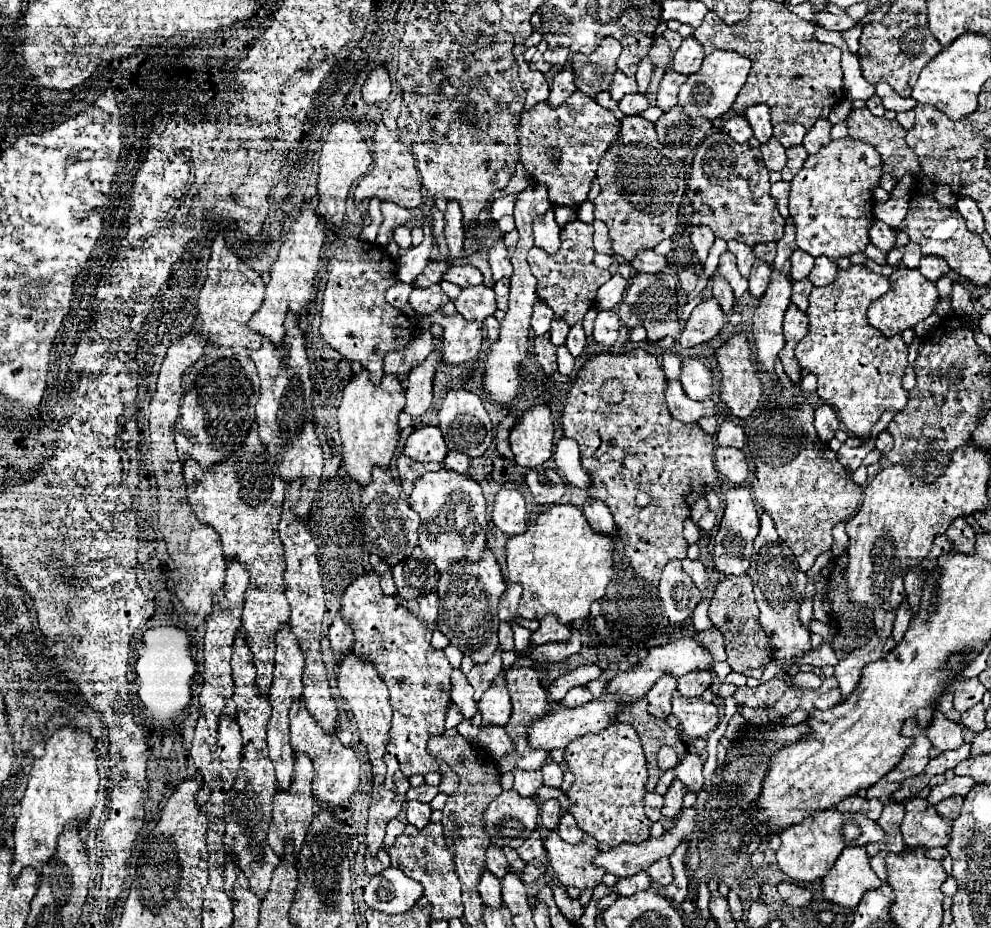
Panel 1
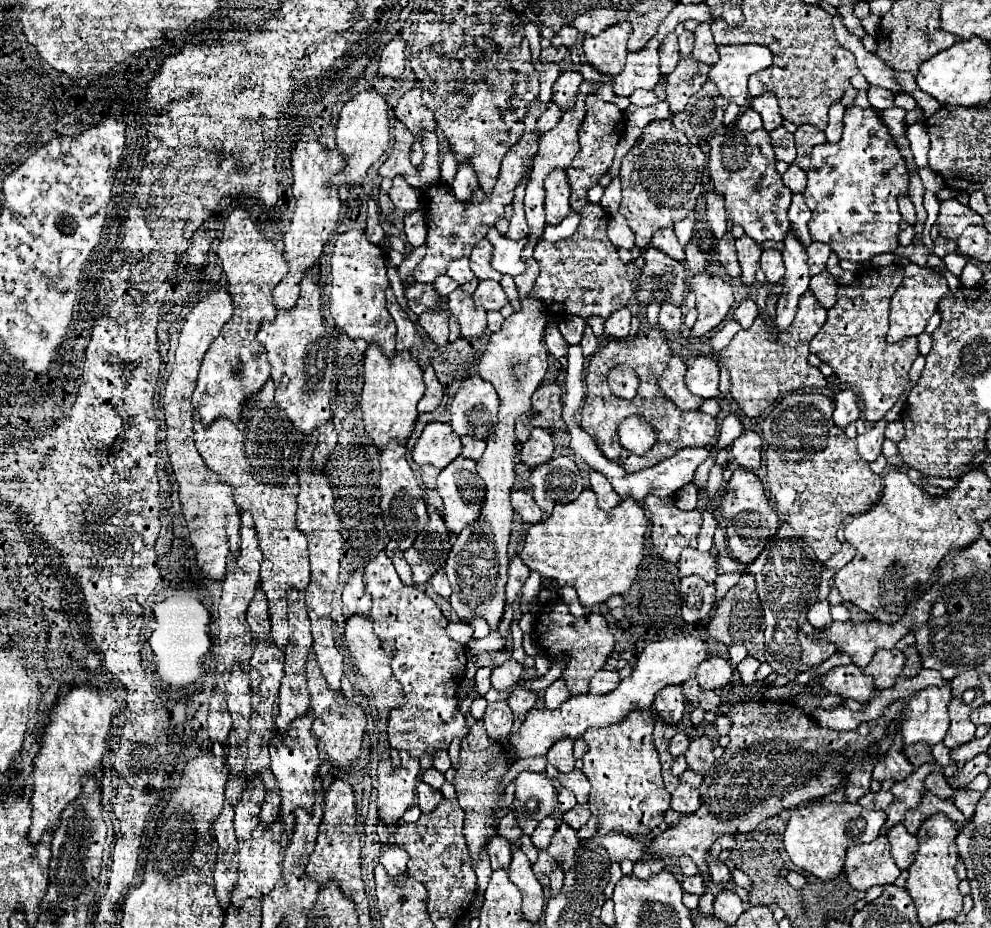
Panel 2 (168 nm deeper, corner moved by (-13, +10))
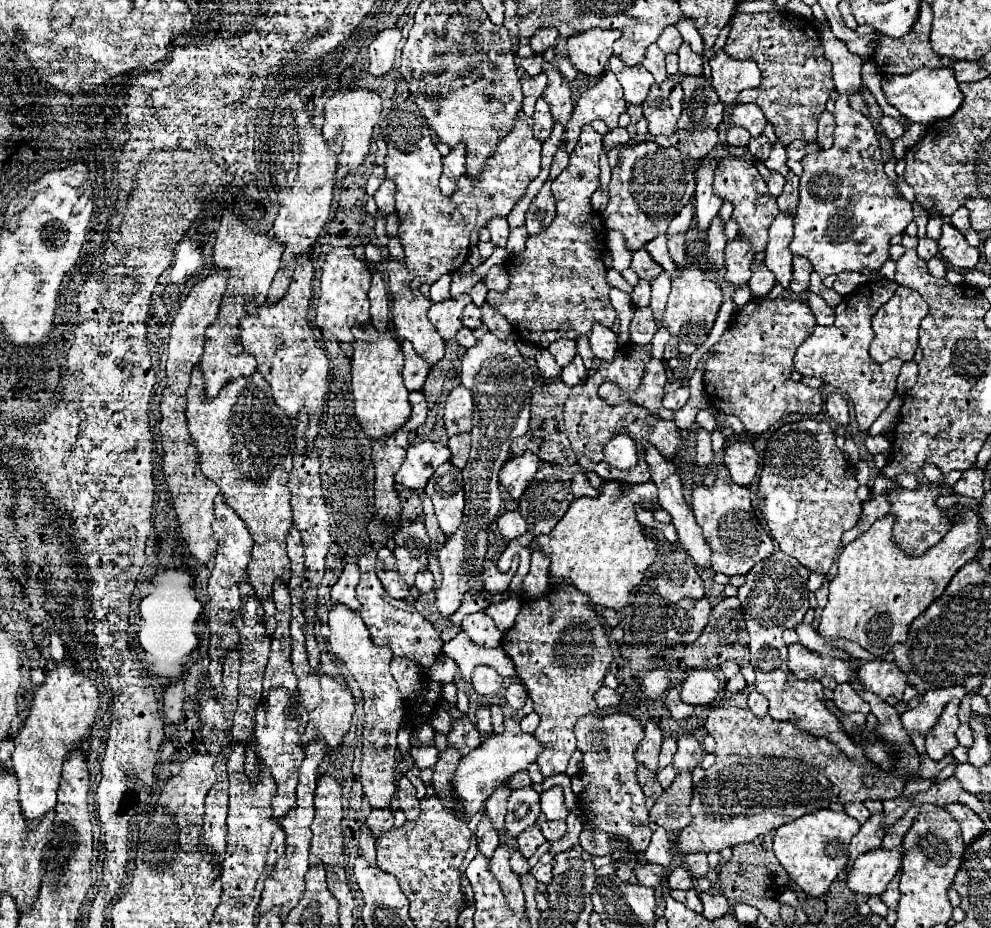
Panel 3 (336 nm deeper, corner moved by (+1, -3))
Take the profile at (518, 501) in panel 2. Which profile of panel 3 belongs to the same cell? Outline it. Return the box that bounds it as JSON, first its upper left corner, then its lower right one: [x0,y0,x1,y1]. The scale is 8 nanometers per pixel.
[496,511,526,541]

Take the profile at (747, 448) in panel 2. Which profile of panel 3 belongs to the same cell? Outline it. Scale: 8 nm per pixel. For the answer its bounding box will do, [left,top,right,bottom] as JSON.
[724,441,758,485]

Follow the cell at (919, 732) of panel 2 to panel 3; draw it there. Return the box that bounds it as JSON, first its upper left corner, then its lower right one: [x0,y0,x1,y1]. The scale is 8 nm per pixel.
[900,686,966,733]

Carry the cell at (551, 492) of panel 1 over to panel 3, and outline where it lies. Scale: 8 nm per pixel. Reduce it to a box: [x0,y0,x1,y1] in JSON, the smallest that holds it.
[496,465,574,573]

